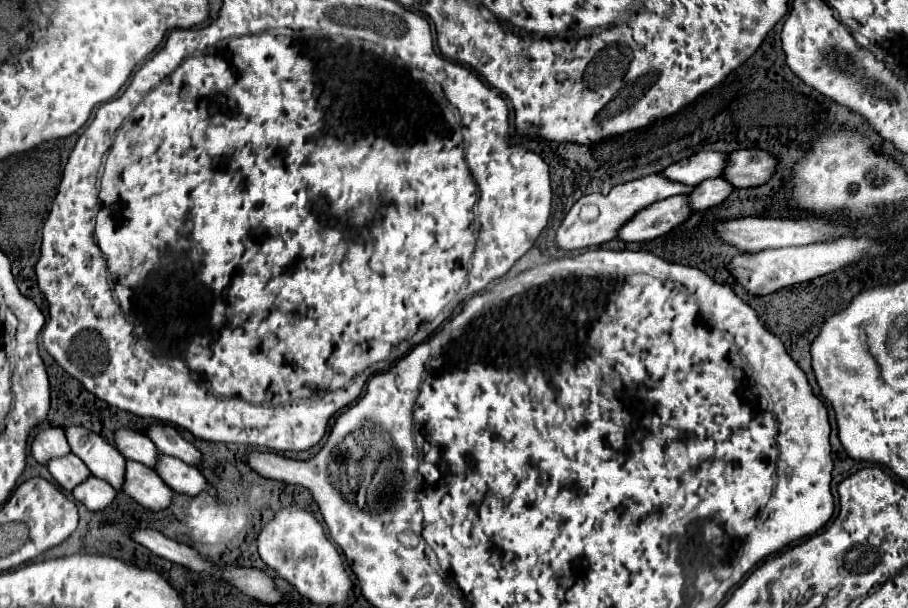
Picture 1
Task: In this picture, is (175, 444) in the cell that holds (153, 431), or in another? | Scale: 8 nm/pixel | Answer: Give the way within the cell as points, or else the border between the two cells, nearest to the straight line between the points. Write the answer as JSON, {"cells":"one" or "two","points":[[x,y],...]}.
{"cells":"one","points":[[170,446]]}

